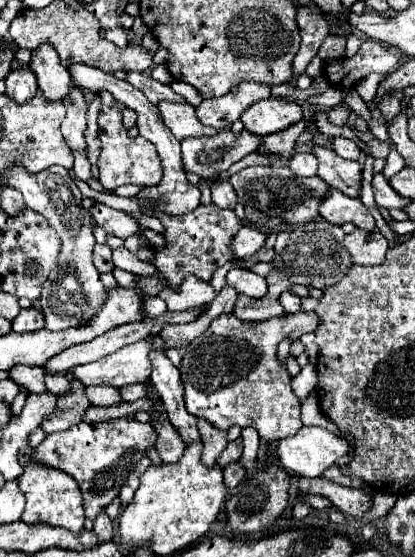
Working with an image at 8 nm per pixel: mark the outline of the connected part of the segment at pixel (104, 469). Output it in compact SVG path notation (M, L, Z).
M114 419L102 423L78 423L64 431L50 433L36 449L34 457L48 467L66 471L76 479L84 497L86 517L96 519L96 515L118 495L126 485L128 475L136 463L146 455L146 449L154 445L156 431L150 423L140 423L136 419Z

